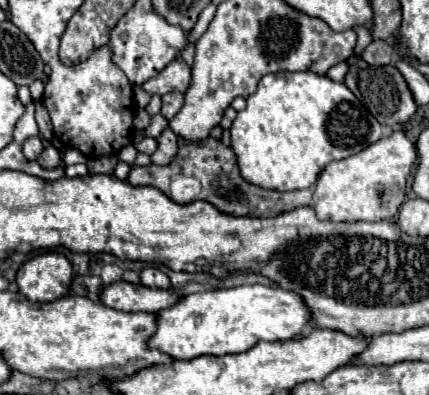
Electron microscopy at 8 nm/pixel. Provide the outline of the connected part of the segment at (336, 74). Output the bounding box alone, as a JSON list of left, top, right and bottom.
[326,62,348,82]

